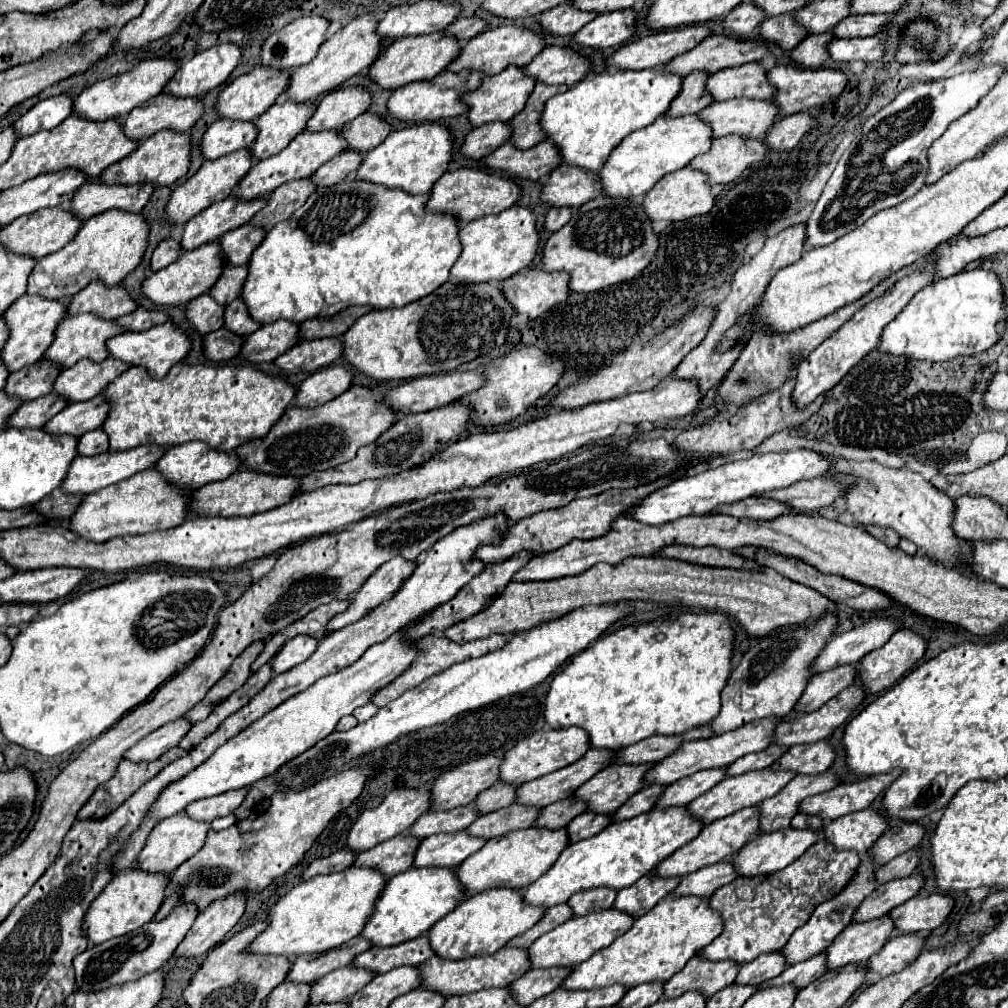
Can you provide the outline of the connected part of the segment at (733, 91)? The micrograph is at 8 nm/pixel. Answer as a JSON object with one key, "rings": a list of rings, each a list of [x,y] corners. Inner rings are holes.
{"rings":[[[749,63],[733,69],[723,69],[709,75],[707,91],[717,101],[731,97],[747,97],[747,99],[771,99],[777,87],[767,83],[767,69],[759,63]]]}

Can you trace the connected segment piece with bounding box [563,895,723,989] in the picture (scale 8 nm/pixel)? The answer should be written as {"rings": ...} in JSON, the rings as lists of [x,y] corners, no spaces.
{"rings":[[[667,895],[649,913],[635,919],[633,927],[617,937],[609,947],[599,949],[593,957],[583,961],[565,979],[563,989],[595,989],[621,983],[637,987],[639,983],[669,981],[685,963],[707,947],[723,931],[721,915],[709,907],[707,897],[697,895]]]}

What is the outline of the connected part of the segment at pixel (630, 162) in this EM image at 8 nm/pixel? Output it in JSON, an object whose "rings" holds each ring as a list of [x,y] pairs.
{"rings":[[[661,115],[649,127],[643,127],[631,133],[615,151],[611,151],[611,159],[599,171],[601,183],[605,187],[605,195],[609,197],[641,197],[667,173],[687,167],[697,155],[703,155],[711,149],[713,129],[709,123],[701,121],[699,115],[679,115],[669,117]]]}

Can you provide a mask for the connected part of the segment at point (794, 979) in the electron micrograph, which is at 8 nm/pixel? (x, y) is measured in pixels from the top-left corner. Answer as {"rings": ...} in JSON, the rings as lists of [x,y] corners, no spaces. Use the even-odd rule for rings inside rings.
{"rings":[[[819,953],[819,955],[815,955],[807,961],[789,965],[779,977],[759,985],[759,989],[771,987],[771,985],[783,985],[783,983],[795,983],[799,989],[803,989],[803,987],[807,987],[809,983],[813,983],[815,979],[819,979],[825,973],[827,973],[827,957],[825,957],[825,953]]]}

